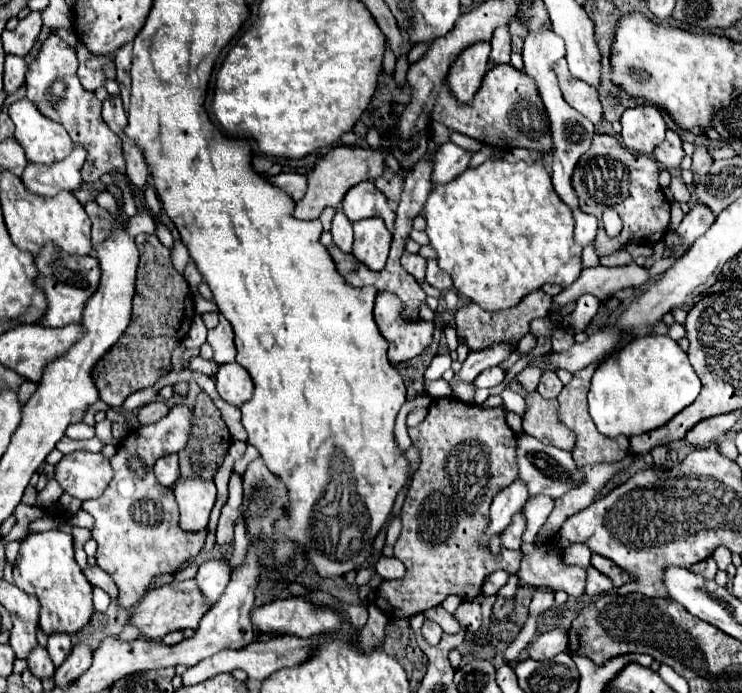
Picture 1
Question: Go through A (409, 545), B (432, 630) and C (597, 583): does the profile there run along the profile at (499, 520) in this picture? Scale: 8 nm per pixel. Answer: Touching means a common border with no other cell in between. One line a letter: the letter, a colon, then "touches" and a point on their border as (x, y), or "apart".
A: touches (490, 506)
B: apart
C: apart

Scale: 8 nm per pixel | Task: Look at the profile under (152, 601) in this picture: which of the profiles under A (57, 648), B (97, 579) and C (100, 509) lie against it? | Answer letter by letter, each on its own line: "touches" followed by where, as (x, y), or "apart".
A: apart
B: apart
C: touches (141, 599)

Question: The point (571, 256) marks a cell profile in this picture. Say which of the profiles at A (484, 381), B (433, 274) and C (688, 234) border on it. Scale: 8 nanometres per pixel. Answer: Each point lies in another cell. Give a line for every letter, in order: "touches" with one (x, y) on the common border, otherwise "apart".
A: apart
B: touches (445, 271)
C: apart

